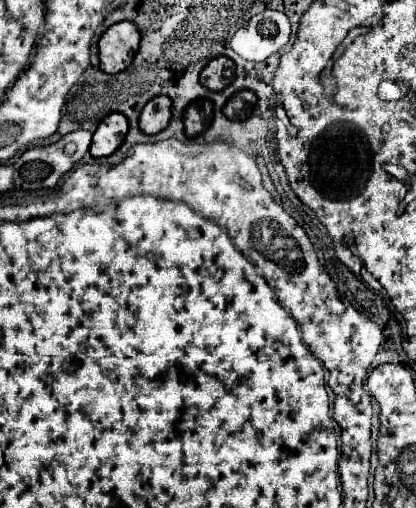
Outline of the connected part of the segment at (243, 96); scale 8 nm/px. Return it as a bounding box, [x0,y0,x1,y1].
[225,91,257,121]

